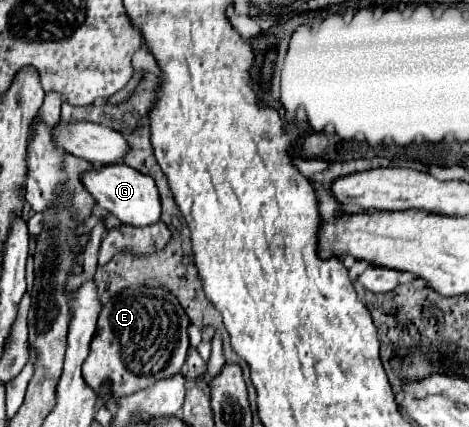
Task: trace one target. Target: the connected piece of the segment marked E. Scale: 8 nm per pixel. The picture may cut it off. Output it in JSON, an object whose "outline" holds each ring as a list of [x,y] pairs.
{"outline":[[[133,285],[111,297],[97,319],[97,331],[83,363],[83,377],[97,391],[109,379],[115,397],[125,397],[181,371],[189,349],[189,317],[177,297],[161,285]]]}

